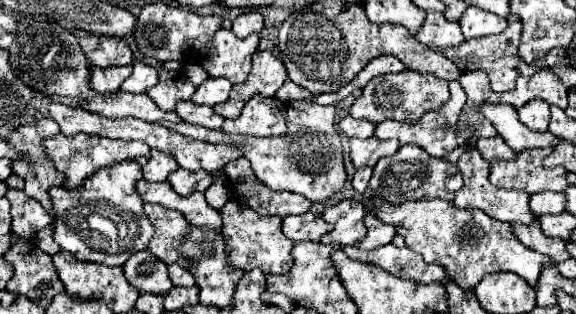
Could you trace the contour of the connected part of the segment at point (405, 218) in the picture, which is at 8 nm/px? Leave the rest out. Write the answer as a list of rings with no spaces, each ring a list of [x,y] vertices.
[[[374,197],[372,201],[376,203],[374,215],[384,223],[394,225],[396,231],[404,237],[408,249],[422,255],[428,263],[442,265],[450,279],[462,289],[474,289],[486,273],[494,271],[512,271],[534,287],[542,265],[550,261],[550,257],[524,247],[514,237],[510,223],[500,223],[480,209],[458,209],[442,199],[404,201],[402,205],[390,205],[380,201],[380,197]]]

